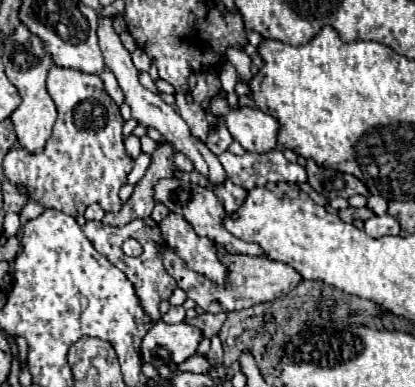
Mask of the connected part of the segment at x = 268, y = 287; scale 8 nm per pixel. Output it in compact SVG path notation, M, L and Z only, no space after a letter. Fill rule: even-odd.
M218 246L218 254L220 254L222 264L228 268L228 286L224 286L224 288L210 282L204 274L190 270L184 264L184 260L178 258L178 254L172 248L166 248L166 252L164 252L166 272L188 294L188 298L192 298L206 312L212 312L212 314L232 312L232 310L250 308L254 304L272 302L272 300L280 298L282 294L292 292L302 282L302 276L296 270L292 270L292 266L284 266L284 262L276 262L276 260L268 260L268 258L256 258L256 256L244 256L244 254L228 254L220 246Z

